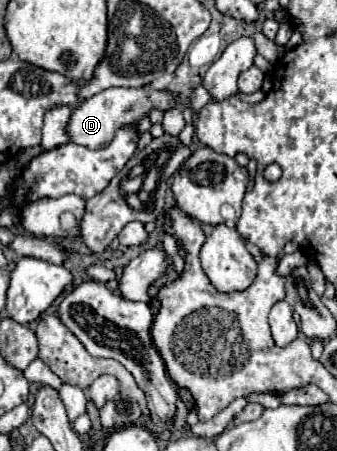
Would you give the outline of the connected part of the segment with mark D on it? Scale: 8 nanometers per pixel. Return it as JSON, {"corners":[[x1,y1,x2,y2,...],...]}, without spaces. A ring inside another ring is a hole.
{"corners":[[109,88,109,90,103,90,95,96,91,96,79,108,73,110,69,126,67,126,67,136,73,144,85,146,89,150,99,150,99,148,105,148,113,140,113,134,115,134,117,128,133,126,137,120,147,116,151,108,169,110,171,106,173,106,173,94,163,92,163,90]]}

